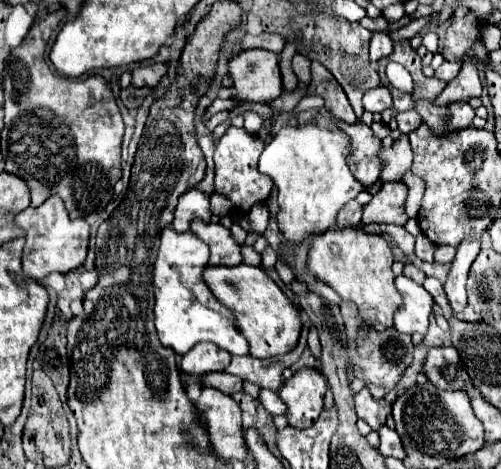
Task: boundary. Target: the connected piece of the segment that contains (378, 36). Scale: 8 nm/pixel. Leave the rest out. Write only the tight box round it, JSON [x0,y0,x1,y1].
[370,33,392,61]

